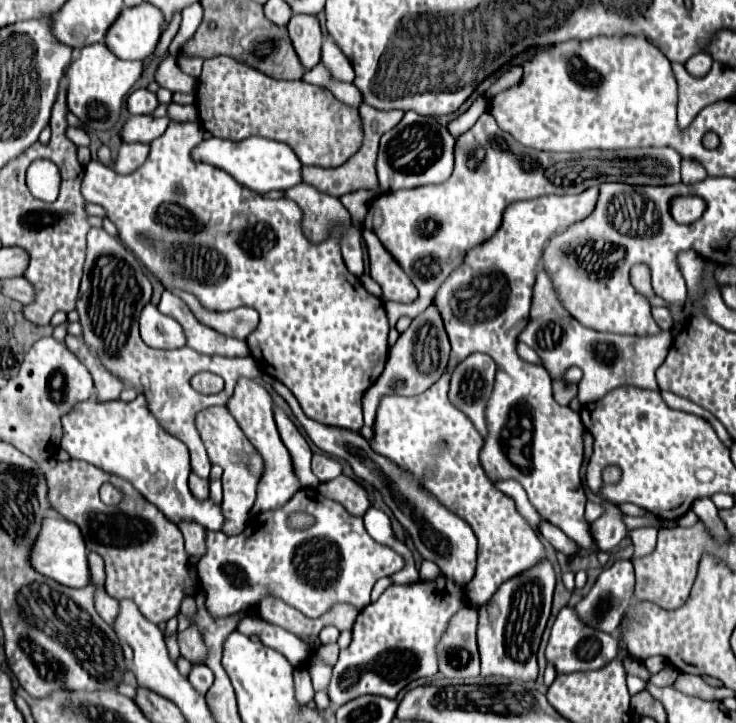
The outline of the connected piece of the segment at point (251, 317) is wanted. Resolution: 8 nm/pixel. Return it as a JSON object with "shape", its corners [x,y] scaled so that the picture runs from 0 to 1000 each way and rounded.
{"shape":[[[249,404],[246,415],[254,418],[254,423],[260,426],[260,432],[265,434],[265,440],[284,451],[287,456],[311,465],[311,467],[322,467],[322,470],[333,470],[336,462],[341,462],[348,455],[352,445],[352,436],[344,426],[322,426],[322,429],[311,429],[311,432],[284,432],[279,429],[265,409]]]}

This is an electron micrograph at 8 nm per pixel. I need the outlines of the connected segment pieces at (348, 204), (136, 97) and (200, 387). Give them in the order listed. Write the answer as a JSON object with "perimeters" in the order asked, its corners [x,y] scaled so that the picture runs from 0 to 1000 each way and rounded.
{"perimeters":[[[[485,263],[485,266],[474,266],[471,271],[463,271],[463,282],[477,296],[478,307],[482,313],[489,313],[499,295],[499,288],[504,282],[504,277],[514,271],[510,266],[499,266],[499,263]]],[[[197,122],[183,124],[175,136],[173,136],[173,152],[175,158],[208,158],[208,152],[213,149],[213,133]]],[[[273,515],[260,526],[262,537],[268,542],[298,542],[303,537],[303,526],[295,517],[287,515]]]]}

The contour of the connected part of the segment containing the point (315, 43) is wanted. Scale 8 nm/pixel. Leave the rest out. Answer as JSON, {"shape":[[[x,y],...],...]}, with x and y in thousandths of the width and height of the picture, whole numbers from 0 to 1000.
{"shape":[[[406,19],[398,22],[390,33],[393,53],[398,58],[398,66],[406,77],[406,86],[412,86],[414,97],[423,97],[436,83],[436,39],[433,28],[428,22]]]}

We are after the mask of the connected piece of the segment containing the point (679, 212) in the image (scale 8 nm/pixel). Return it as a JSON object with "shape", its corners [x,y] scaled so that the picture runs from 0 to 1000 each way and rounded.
{"shape":[[[920,271],[912,279],[912,299],[923,310],[939,310],[958,290],[958,279],[950,271]]]}

